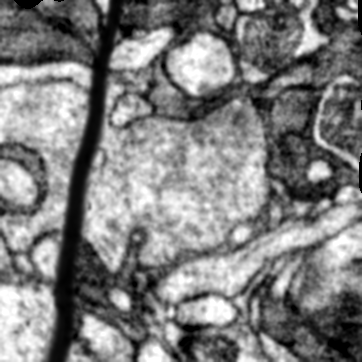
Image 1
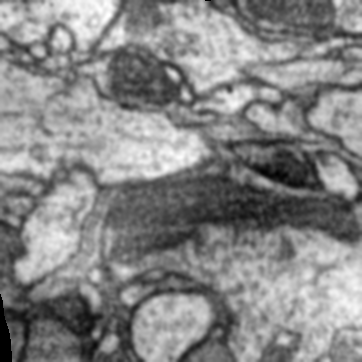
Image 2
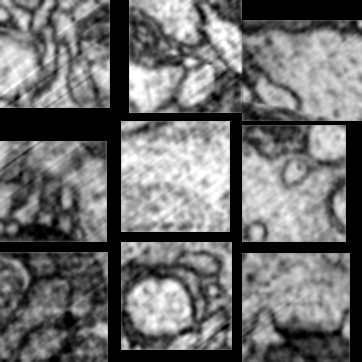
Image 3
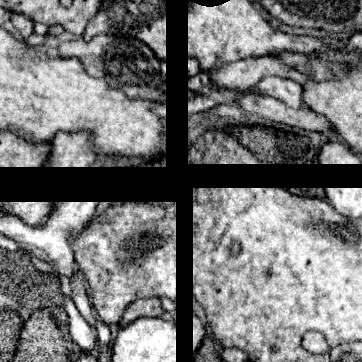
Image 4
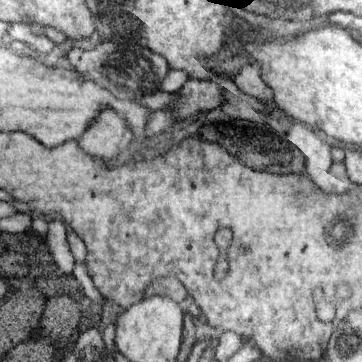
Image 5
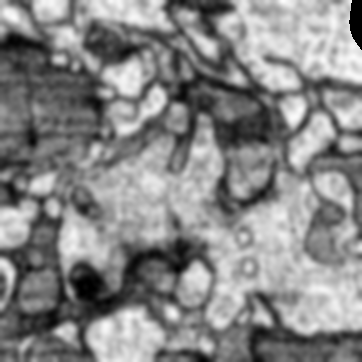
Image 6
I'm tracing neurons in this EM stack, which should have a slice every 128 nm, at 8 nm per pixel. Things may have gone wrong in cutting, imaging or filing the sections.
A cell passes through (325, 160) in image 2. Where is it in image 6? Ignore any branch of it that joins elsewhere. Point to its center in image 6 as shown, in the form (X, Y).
(290, 111)

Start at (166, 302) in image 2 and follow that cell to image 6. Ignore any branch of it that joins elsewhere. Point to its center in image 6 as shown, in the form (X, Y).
(125, 342)

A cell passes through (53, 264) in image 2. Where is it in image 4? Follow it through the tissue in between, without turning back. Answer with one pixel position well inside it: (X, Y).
(71, 155)

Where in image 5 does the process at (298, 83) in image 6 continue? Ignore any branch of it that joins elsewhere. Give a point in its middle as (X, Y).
(249, 80)

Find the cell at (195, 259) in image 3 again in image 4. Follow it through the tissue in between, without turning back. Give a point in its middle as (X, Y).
(145, 307)

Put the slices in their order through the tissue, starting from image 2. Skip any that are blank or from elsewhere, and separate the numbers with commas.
2, 4, 5, 3, 1, 6

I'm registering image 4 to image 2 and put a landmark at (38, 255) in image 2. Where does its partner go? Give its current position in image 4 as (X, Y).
(31, 268)

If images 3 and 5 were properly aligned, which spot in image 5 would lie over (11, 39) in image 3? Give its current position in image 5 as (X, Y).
(3, 66)

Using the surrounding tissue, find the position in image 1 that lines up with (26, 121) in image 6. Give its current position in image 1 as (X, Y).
(303, 282)

